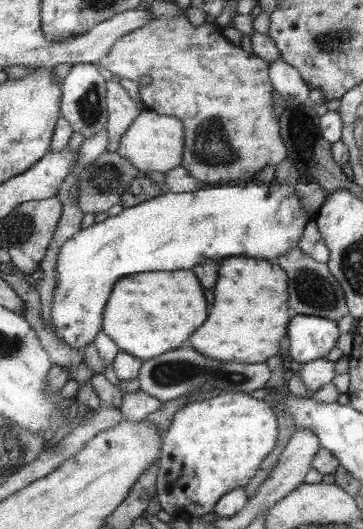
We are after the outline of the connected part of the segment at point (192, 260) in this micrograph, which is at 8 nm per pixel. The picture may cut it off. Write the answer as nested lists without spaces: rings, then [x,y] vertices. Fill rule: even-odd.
[[[256,176],[230,184],[207,184],[189,193],[168,193],[151,198],[138,206],[123,209],[100,223],[79,232],[61,250],[58,263],[58,287],[54,293],[53,319],[57,335],[72,348],[84,349],[103,330],[105,308],[116,283],[123,278],[148,271],[174,272],[192,270],[207,260],[226,257],[260,258],[274,262],[276,258],[297,248],[306,224],[315,220],[316,212],[303,209],[301,200],[290,185],[260,183]]]

